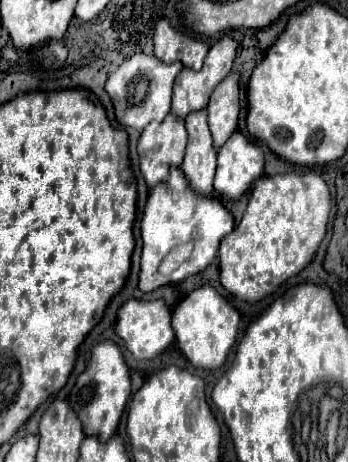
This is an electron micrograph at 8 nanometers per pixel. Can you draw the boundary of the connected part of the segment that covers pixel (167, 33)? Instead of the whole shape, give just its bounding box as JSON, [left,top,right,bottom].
[153,20,207,70]

